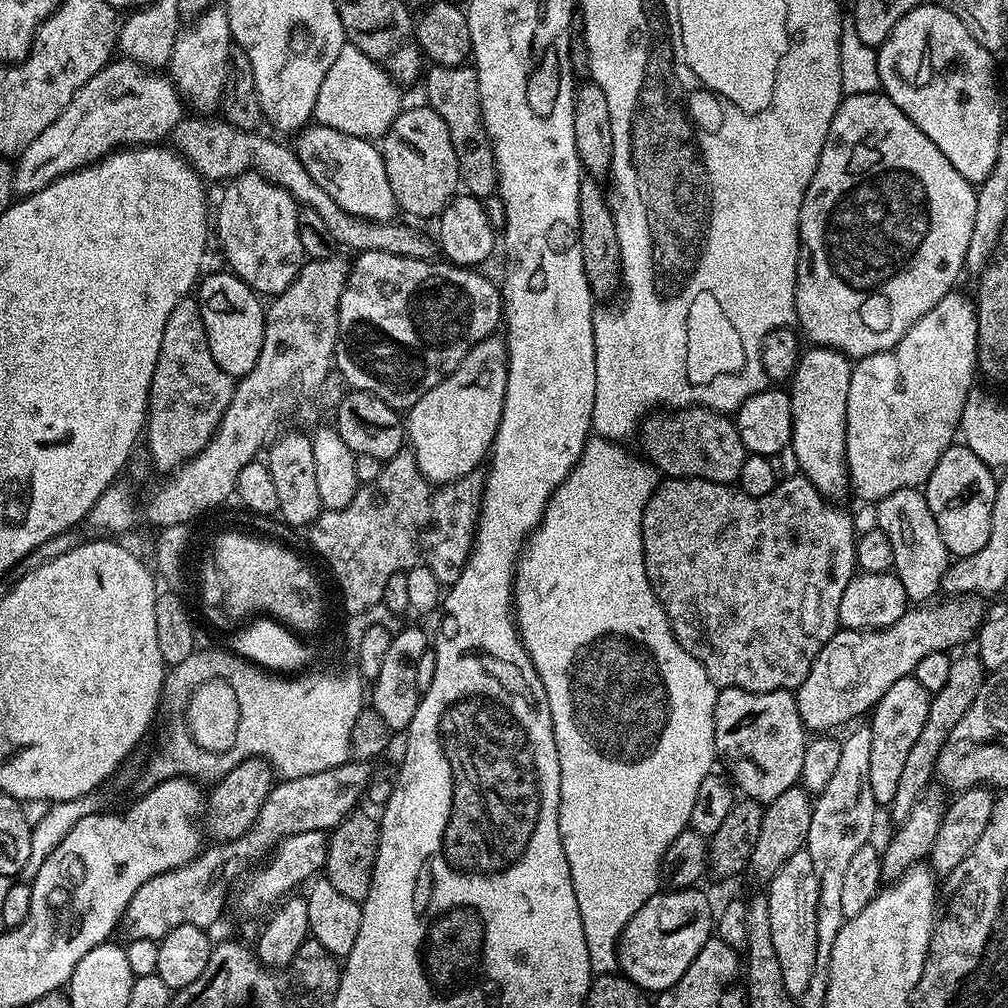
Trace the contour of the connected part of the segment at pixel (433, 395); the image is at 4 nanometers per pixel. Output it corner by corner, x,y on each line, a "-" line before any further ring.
493,334
478,342
445,380
426,390
407,409
407,443
418,470
434,486
452,484
477,471
489,455
502,418
508,381
508,346
498,337

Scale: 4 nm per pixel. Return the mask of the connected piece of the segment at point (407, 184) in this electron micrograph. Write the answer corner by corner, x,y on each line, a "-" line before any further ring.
427,106
405,107
386,130
379,149
384,155
386,178
390,178
397,209
412,216
439,217
461,187
454,142
450,142
450,130
446,130
440,115

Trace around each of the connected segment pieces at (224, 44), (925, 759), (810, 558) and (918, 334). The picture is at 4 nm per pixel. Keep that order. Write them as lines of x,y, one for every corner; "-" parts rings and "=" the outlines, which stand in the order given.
223,6
207,8
201,16
185,23
176,35
166,72
181,100
193,113
212,114
221,107
226,86
226,74
234,51
234,41
228,15
=
957,655
953,659
946,686
942,686
942,690
938,690
931,697
932,705
926,718
926,726
922,726
922,734
918,734
918,742
914,742
914,746
910,749
906,766
902,769
902,778
898,782
898,794
894,794
890,805
893,821
899,822
906,819
910,810
914,810
914,806
920,801
921,796
929,791
931,784
928,783
934,780
936,763
944,743
950,738
950,732
954,730
954,726
961,721
962,714
970,710
974,698
978,698
978,690
982,690
986,669
979,655
971,655
960,657
=
795,474
796,476
788,476
779,481
774,490
770,490
770,494
762,494
762,498
754,498
750,494
746,494
739,486
732,484
719,484
718,482
710,482
709,480
677,480
675,478
665,479
663,482
657,483
655,492
652,493
648,500
646,510
642,514
642,546
644,547
644,565
648,571
650,578
650,586
654,590
654,594
658,598
658,602
666,610
668,621
672,623
672,633
676,635
676,641
692,655
694,659
703,666
706,674
717,686
722,688
741,688
747,692
787,692
799,688
800,683
806,678
806,674
810,674
810,666
818,658
818,654
826,646
826,642
830,642
830,638
841,627
840,615
838,614
838,606
842,606
842,593
846,590
846,586
851,582
852,577
857,575
856,566
856,537
858,528
852,525
852,520
839,508
839,503
833,502
831,499
825,498
814,485
809,482
803,474
=
953,290
910,330
895,348
859,357
853,363
850,394
846,394
846,462
851,491
864,500
879,502
886,494
903,488
920,488
930,478
938,458
958,436
962,406
974,391
972,379
978,376
978,318
971,299

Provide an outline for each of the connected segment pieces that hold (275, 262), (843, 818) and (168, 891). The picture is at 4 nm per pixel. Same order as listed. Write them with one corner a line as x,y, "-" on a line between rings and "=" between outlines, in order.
256,172
227,181
225,188
220,209
214,212
214,232
220,235
225,265
261,297
275,298
294,282
306,262
302,242
298,242
300,208
296,199
=
853,727
848,737
843,737
839,755
838,770
831,775
830,782
815,797
810,818
810,834
806,850
810,854
810,862
814,862
814,870
820,879
818,894
818,946
816,947
817,965
827,966
830,962
831,951
834,950
834,938
838,938
838,930
844,925
842,914
842,886
844,875
856,851
862,850
864,844
873,839
872,827
876,824
878,805
874,798
874,790
870,790
870,742
872,741
871,727
=
349,762
318,774
280,780
262,804
262,810
258,810
254,826
250,826
242,838
213,843
213,848
205,847
188,864
158,874
150,878
150,882
142,882
142,886
138,886
118,925
119,931
124,931
123,939
150,938
158,942
170,934
174,926
183,924
211,929
211,924
218,923
224,912
228,884
235,885
245,873
263,864
284,837
306,834
306,830
328,832
342,823
359,805
356,803
365,799
372,773
373,769
367,763

